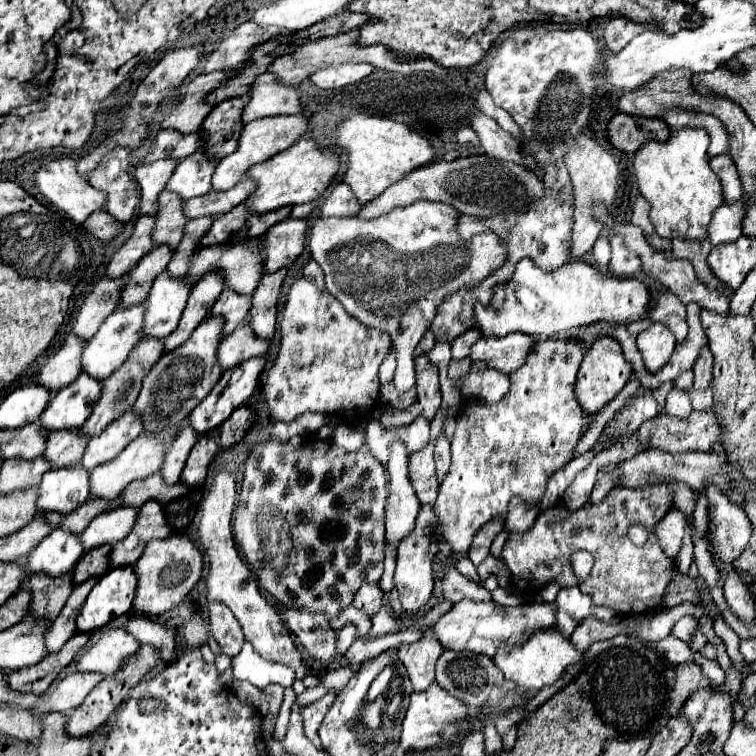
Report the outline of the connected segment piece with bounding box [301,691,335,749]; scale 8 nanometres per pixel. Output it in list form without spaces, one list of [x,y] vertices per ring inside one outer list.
[[[329,691],[329,693],[325,693],[319,701],[315,701],[315,703],[311,703],[311,705],[307,705],[307,707],[301,709],[303,725],[305,725],[305,735],[307,735],[307,737],[313,741],[313,745],[319,747],[319,749],[323,749],[323,747],[321,747],[321,741],[319,741],[319,737],[317,737],[317,729],[319,729],[323,717],[325,717],[325,713],[327,713],[329,707],[333,705],[333,701],[335,701],[335,693]]]

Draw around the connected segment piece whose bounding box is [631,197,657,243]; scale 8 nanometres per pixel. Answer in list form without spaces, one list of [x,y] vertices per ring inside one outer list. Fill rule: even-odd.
[[[639,197],[639,199],[635,201],[635,205],[633,205],[631,223],[643,229],[643,233],[645,233],[645,237],[647,237],[649,243],[655,243],[655,241],[657,241],[657,233],[655,233],[655,229],[653,229],[651,219],[649,219],[649,203],[647,203],[643,197]]]

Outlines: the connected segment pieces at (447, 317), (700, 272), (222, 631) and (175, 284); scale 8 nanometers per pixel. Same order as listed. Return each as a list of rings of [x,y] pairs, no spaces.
[[[523,23],[523,25],[509,29],[503,35],[503,39],[497,41],[495,55],[487,67],[485,85],[487,85],[487,91],[491,93],[495,105],[509,111],[513,121],[519,125],[521,137],[517,137],[517,143],[521,145],[521,153],[525,153],[525,155],[529,153],[537,161],[535,167],[539,167],[539,171],[533,171],[533,173],[543,181],[545,193],[541,199],[533,201],[533,205],[527,205],[525,209],[503,211],[503,213],[497,213],[491,217],[473,217],[473,215],[461,215],[459,217],[457,235],[463,241],[471,241],[473,235],[477,235],[477,233],[493,231],[505,243],[507,259],[497,271],[493,271],[489,277],[485,277],[475,287],[455,291],[455,293],[445,297],[445,301],[437,309],[437,315],[435,315],[435,321],[431,327],[437,341],[449,341],[451,343],[457,335],[471,329],[473,327],[473,297],[477,297],[477,301],[489,301],[489,289],[497,281],[507,281],[513,273],[513,265],[521,257],[533,257],[533,261],[543,265],[543,269],[557,269],[557,265],[563,265],[565,261],[569,261],[575,199],[573,199],[571,177],[569,177],[569,171],[565,165],[565,155],[575,145],[575,137],[585,129],[585,125],[589,121],[591,99],[593,99],[595,87],[599,83],[599,73],[601,73],[599,43],[595,41],[593,33],[585,25],[577,25],[571,29],[553,29],[551,25],[545,25],[545,23]]]
[[[673,239],[673,257],[681,257],[691,261],[695,267],[695,273],[701,283],[715,287],[715,289],[725,289],[725,293],[733,293],[733,289],[727,289],[727,285],[721,285],[717,279],[713,279],[713,271],[707,265],[707,255],[713,245],[707,239]]]
[[[209,601],[209,613],[211,613],[211,633],[215,641],[219,643],[225,655],[235,657],[245,641],[239,621],[231,613],[231,609],[219,601]]]
[[[157,275],[151,285],[151,291],[145,299],[145,315],[141,327],[141,339],[165,339],[175,327],[189,297],[191,285],[181,285],[181,277],[173,279],[165,275]]]

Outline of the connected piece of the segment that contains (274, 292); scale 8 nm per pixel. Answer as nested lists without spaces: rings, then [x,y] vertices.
[[[279,269],[269,275],[265,273],[265,277],[261,277],[257,289],[253,291],[247,323],[257,337],[271,339],[275,333],[275,305],[279,299],[279,289],[281,289],[283,277],[285,277],[285,269]]]

